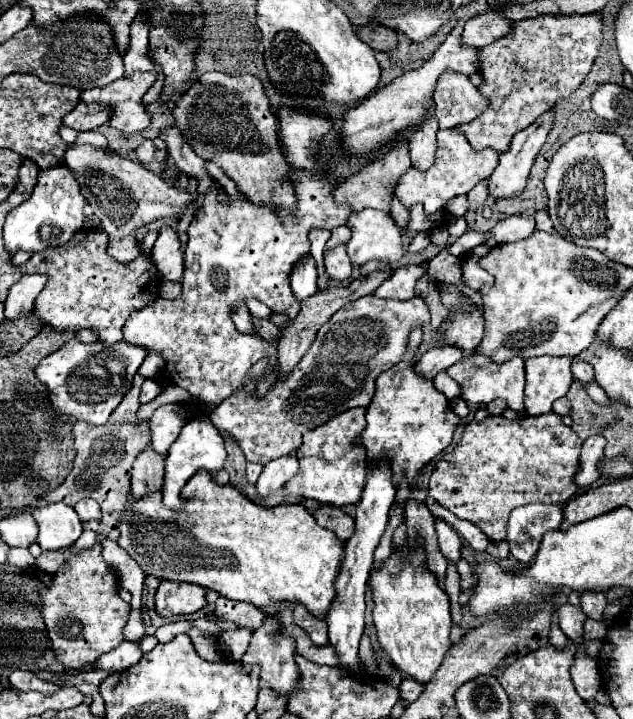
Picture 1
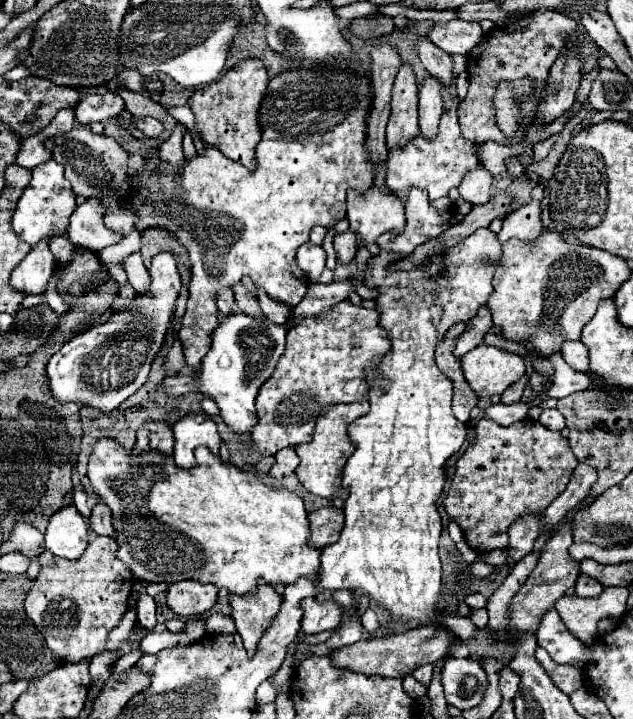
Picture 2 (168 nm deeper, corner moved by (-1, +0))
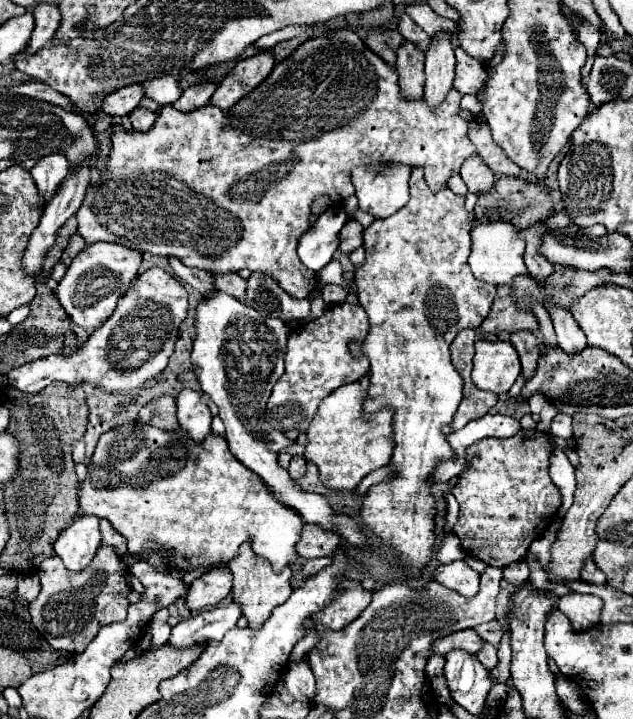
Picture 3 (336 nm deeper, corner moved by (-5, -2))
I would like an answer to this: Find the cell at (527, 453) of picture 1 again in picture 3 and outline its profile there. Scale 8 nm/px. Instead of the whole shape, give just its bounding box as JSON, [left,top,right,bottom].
[451,429,561,569]

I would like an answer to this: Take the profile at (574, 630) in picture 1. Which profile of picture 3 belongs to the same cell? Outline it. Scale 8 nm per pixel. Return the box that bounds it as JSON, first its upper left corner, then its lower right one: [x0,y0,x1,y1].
[557,595,603,631]

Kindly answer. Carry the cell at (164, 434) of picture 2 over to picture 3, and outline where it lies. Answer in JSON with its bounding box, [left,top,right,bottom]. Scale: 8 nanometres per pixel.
[139,397,179,431]

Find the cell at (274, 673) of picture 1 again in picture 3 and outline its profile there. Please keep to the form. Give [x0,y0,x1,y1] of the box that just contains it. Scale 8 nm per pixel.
[227,543,293,631]

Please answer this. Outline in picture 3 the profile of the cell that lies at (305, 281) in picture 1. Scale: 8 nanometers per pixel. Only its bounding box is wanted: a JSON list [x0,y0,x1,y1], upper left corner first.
[297,209,347,273]

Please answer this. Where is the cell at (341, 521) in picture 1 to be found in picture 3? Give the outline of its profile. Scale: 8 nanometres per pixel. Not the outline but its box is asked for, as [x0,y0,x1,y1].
[297,525,341,559]

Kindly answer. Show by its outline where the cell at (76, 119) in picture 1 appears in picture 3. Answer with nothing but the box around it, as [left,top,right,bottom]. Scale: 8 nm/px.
[101,85,143,115]

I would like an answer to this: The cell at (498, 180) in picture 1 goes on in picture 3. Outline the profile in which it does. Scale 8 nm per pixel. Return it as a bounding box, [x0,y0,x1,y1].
[577,23,601,77]

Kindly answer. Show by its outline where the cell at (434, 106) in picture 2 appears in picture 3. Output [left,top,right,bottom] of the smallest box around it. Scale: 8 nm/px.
[423,33,455,109]

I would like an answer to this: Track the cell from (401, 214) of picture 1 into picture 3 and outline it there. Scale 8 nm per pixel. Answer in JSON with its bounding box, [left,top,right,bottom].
[365,31,403,65]

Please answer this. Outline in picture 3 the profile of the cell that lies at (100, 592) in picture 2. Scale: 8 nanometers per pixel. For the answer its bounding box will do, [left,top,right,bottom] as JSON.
[29,545,131,653]

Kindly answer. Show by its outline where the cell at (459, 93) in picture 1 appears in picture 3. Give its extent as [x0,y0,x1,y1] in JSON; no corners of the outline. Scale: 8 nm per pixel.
[399,15,431,53]

